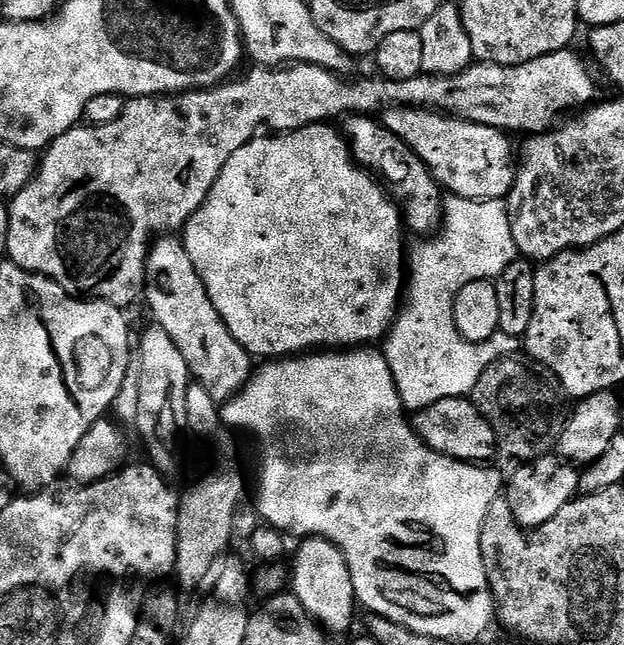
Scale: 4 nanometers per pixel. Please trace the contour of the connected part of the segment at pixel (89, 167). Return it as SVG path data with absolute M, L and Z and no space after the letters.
M565 50L554 54L546 54L542 58L534 58L534 62L522 62L518 66L498 66L497 64L474 62L469 68L453 76L421 74L405 80L386 80L376 74L371 74L372 76L366 77L365 80L348 80L352 78L345 78L339 72L331 72L322 66L314 66L313 64L294 64L279 68L252 66L252 69L241 80L232 78L223 84L216 84L213 88L197 88L194 92L182 92L167 96L138 96L129 99L125 103L124 113L114 122L77 126L66 130L66 134L62 134L58 139L52 141L52 145L47 148L39 161L35 178L17 196L11 197L8 204L10 230L8 231L7 259L11 263L17 264L22 270L52 280L58 286L62 286L62 290L66 290L69 296L90 300L105 300L106 303L115 304L121 310L127 309L127 304L134 303L136 299L139 301L144 295L144 271L148 261L150 241L161 234L176 234L183 229L188 219L202 206L202 202L206 202L214 182L218 182L218 178L222 174L222 166L226 166L226 162L230 162L230 158L234 158L234 150L242 150L242 146L246 146L250 141L256 139L258 133L263 129L260 128L263 124L269 124L272 127L269 129L273 133L283 134L305 128L311 124L336 122L336 119L339 121L341 118L347 118L353 114L372 116L373 114L383 113L390 108L431 108L437 112L454 116L458 120L469 120L482 126L498 128L500 131L509 134L515 134L515 132L543 134L553 131L569 114L597 103L599 96L596 95L599 94L600 88L596 85L595 74L592 73L593 65L587 59L584 61L578 53L572 51Z

